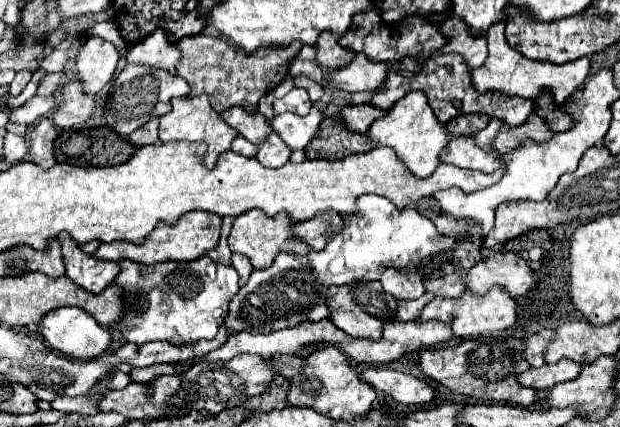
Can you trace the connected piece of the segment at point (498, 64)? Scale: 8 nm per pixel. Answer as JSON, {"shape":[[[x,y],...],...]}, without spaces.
{"shape":[[[494,23],[486,35],[488,39],[488,57],[482,67],[472,69],[472,85],[478,93],[496,91],[508,97],[524,97],[524,99],[536,99],[542,91],[548,91],[552,99],[562,105],[586,79],[590,73],[590,61],[586,57],[578,61],[570,61],[566,65],[554,65],[548,61],[532,61],[524,55],[520,55],[516,49],[508,47],[508,41],[504,37],[504,23]]]}

